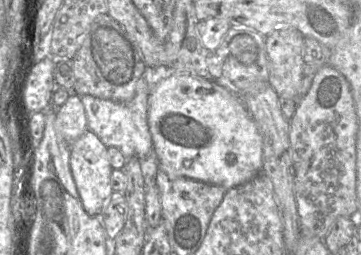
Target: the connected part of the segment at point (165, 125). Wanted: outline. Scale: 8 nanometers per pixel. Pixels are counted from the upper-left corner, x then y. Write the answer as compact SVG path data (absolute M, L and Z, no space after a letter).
M174 74L151 86L148 124L153 151L159 160L159 168L171 177L189 177L229 189L242 185L263 172L262 134L241 97L228 86L232 84L225 77L214 80L191 74Z

